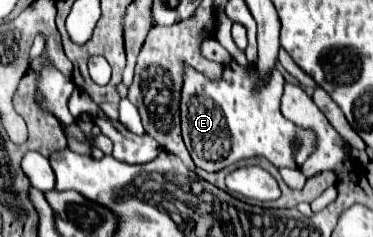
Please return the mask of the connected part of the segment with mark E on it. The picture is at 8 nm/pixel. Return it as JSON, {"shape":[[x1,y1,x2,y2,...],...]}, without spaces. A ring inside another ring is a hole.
{"shape":[[236,61,226,65,222,77,216,81,208,79,206,75,202,75,200,71,196,71,190,65,184,67,184,83,182,83,182,93,180,93,180,125,182,125,182,137,186,143,186,149,190,151,190,157,194,159,196,167,206,169,206,171,220,171,224,167,234,165,240,159,262,155,270,163,274,163,278,169,282,169,282,167,298,169,312,155,314,135,310,131,298,127,296,123,284,119,284,115,280,113,280,97,284,93,284,83,286,83,282,73,278,69,272,69,268,79,270,81,266,81,266,85,262,85,262,77,254,65,242,67],[292,139,300,139,300,143,304,147,300,151,294,151,290,147]]}

